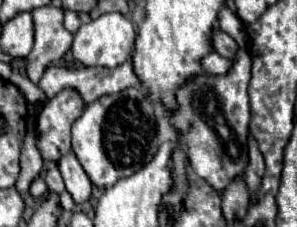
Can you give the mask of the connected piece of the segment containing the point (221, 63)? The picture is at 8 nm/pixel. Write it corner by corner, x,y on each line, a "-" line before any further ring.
208,52
202,60
200,60
202,70
206,70
208,74
224,74
230,68
230,60
216,54
216,52

